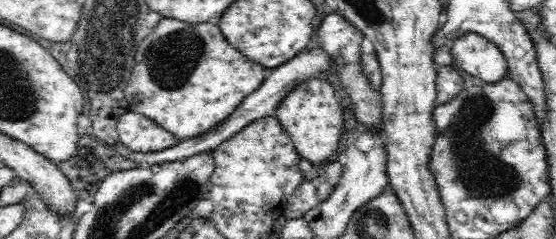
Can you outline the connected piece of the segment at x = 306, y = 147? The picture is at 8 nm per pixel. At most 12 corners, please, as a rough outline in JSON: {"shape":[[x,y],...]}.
{"shape":[[325,77],[298,83],[277,108],[297,153],[335,153],[344,111]]}

